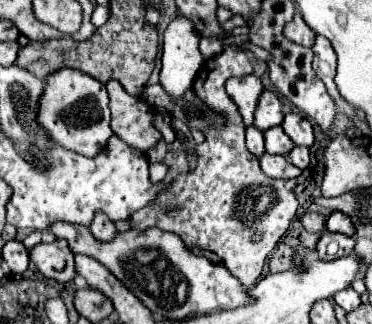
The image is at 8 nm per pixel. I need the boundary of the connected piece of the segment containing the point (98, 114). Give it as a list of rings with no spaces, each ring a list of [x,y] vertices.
[[[59,68],[45,78],[45,88],[39,98],[37,122],[57,146],[73,150],[83,156],[99,154],[99,148],[113,136],[109,126],[109,96],[105,84],[75,68]]]

